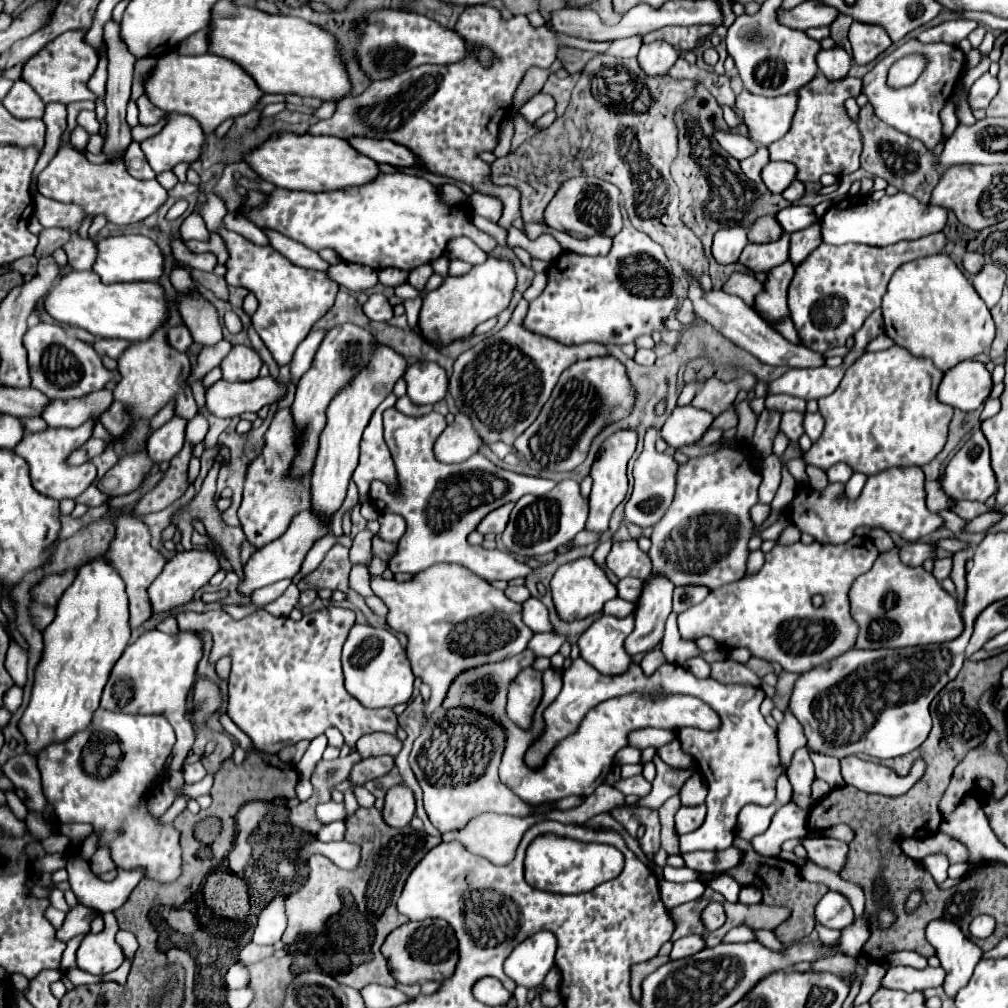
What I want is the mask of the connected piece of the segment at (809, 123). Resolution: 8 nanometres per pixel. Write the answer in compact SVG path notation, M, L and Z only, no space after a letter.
M821 72L815 76L815 80L811 80L811 84L805 84L797 96L797 112L791 124L791 130L777 142L773 142L769 146L771 152L771 160L785 160L797 166L797 180L801 180L803 184L807 182L819 182L819 178L823 174L833 174L833 176L845 176L855 172L861 164L859 164L859 152L863 150L863 136L859 136L857 126L849 120L847 112L845 112L845 100L847 98L857 98L861 94L861 80L859 78L851 78L845 76L841 80L827 80Z

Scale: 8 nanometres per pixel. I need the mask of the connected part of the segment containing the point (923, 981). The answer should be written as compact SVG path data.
M891 966L881 981L881 986L905 992L923 992L927 988L937 988L945 980L943 968L907 968L907 966Z

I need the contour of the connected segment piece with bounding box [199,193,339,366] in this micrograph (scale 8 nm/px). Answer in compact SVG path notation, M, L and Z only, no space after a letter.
M213 193L206 194L207 202L199 208L199 213L205 220L209 231L219 232L229 246L229 260L227 260L227 272L225 280L229 286L247 288L255 294L259 300L259 308L253 314L251 322L261 340L271 350L273 358L279 366L285 366L291 362L291 356L301 340L311 332L317 320L321 320L329 308L335 302L335 296L339 292L339 284L329 278L327 272L299 268L291 264L287 258L283 258L275 248L271 246L257 246L251 240L243 238L241 234L227 232L223 228L222 219L227 214L226 205Z

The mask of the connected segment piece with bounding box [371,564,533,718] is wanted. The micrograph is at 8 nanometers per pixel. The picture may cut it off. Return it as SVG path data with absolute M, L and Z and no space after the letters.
M435 564L433 568L427 568L419 574L415 574L413 580L409 580L409 582L371 578L371 590L389 608L387 624L393 630L403 632L407 636L407 656L411 660L411 668L413 668L415 676L419 676L425 684L431 686L431 698L427 704L425 718L443 704L443 700L447 696L447 688L451 688L451 684L455 682L455 678L459 674L523 652L527 642L533 636L533 632L521 622L521 606L517 602L511 602L503 594L503 590L493 588L487 580L479 578L477 574L473 574L467 568L457 566L457 564Z

